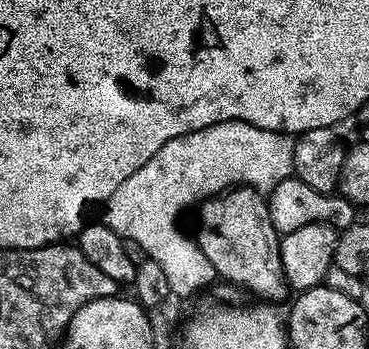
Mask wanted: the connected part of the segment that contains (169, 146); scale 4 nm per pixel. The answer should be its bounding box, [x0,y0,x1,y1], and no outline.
[104,120,295,297]

